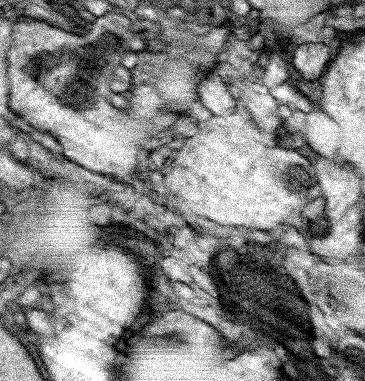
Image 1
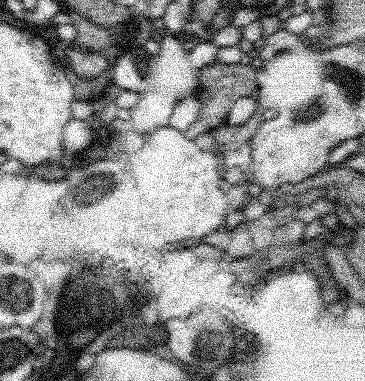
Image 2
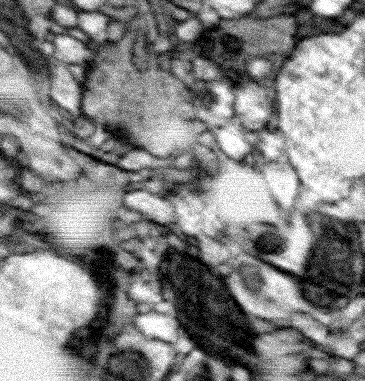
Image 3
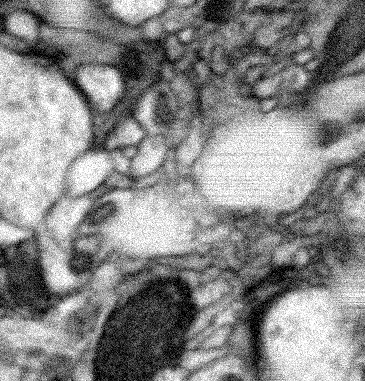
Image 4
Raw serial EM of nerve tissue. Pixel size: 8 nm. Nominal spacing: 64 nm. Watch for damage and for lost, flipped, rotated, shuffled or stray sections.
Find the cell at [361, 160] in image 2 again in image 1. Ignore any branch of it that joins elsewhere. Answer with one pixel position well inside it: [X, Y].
[17, 146]

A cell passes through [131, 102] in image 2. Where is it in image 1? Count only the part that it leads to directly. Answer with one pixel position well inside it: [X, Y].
[284, 93]

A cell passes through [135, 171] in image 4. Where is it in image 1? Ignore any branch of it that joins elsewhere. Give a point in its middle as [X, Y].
[256, 97]

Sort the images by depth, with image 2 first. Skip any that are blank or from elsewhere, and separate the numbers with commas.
2, 1, 4, 3

